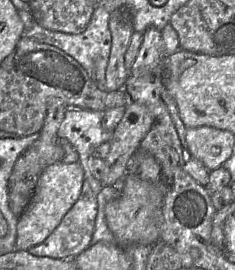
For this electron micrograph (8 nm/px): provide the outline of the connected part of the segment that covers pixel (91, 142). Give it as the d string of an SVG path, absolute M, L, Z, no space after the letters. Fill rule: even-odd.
M69 107L58 129L58 137L66 139L78 153L78 163L84 171L84 184L98 194L102 184L96 180L89 170L89 159L95 147L110 142L113 132L105 131L101 126L104 111Z

